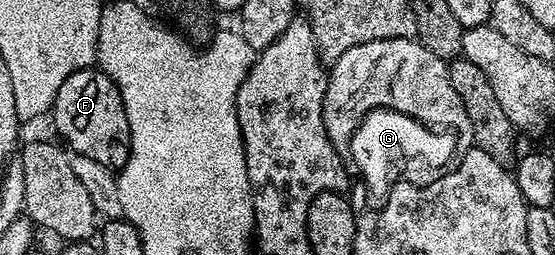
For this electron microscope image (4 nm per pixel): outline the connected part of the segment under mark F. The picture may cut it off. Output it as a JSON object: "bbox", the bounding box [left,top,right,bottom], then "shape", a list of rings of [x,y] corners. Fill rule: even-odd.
{"bbox":[53,68,131,171],"shape":[[[98,68],[79,69],[61,83],[61,91],[57,91],[53,106],[54,117],[55,129],[64,137],[62,140],[72,154],[88,156],[114,171],[125,167],[131,154],[129,119],[125,119],[119,89]]]}

